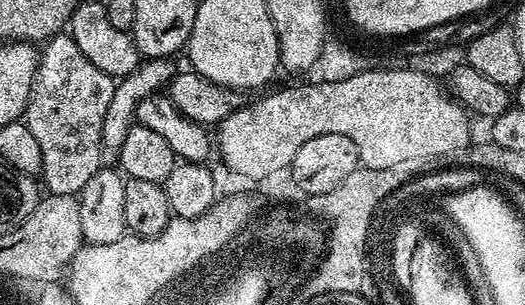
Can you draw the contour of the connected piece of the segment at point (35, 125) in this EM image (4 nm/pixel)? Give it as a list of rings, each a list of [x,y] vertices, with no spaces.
[[[68,34],[49,37],[40,49],[23,122],[31,134],[35,134],[39,150],[43,150],[40,179],[43,184],[45,180],[50,193],[77,196],[93,175],[101,171],[103,114],[107,114],[107,106],[111,103],[114,83],[114,78],[98,70],[83,56]]]

